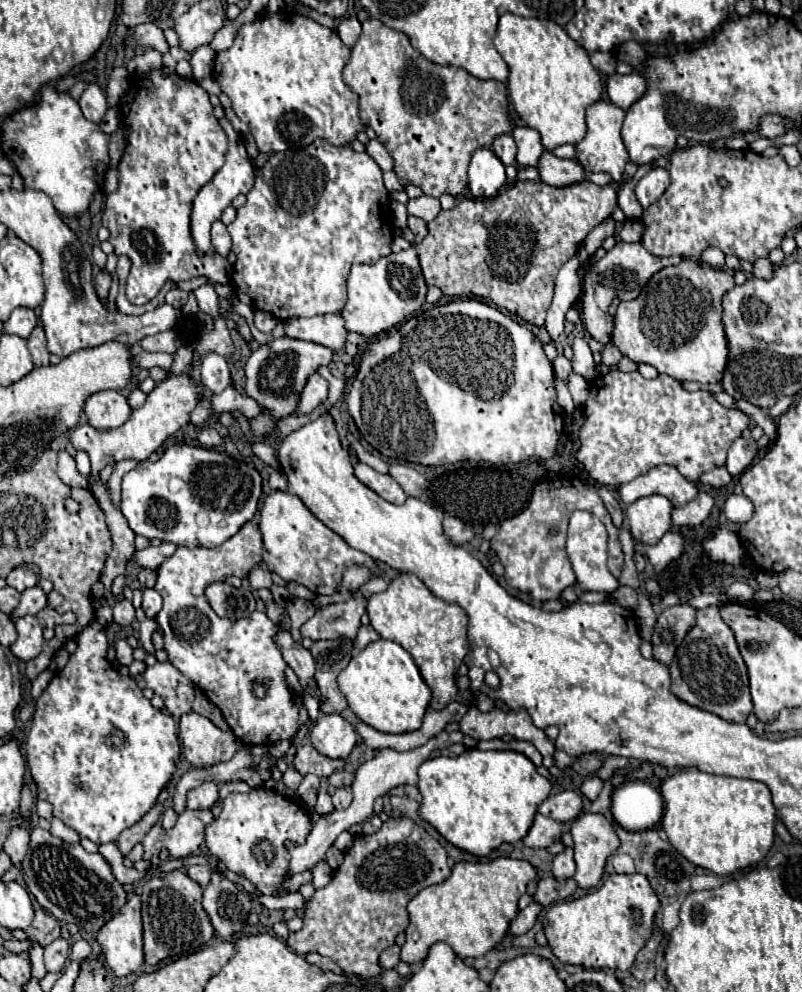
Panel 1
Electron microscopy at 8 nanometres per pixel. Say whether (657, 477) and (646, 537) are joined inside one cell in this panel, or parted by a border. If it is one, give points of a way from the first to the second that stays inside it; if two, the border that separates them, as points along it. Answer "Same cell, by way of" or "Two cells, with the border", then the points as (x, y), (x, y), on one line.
Two cells, with the border (626, 506), (633, 504), (638, 498), (659, 494), (668, 498), (673, 507)

